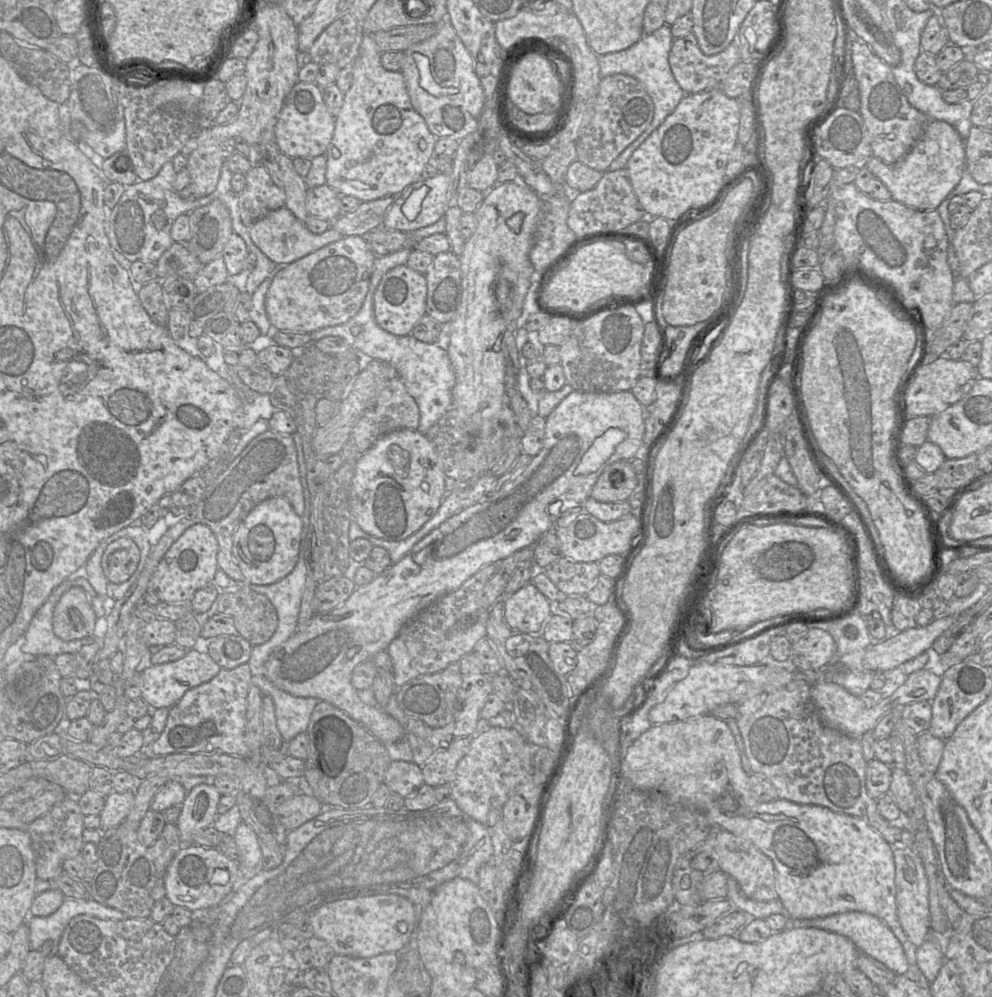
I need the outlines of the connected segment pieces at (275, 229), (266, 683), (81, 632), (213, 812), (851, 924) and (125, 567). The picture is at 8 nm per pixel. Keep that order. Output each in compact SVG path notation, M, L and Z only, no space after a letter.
M285 206L269 212L266 216L255 222L249 227L249 235L261 252L277 266L288 265L342 238L342 235L331 227L322 234L312 233Z
M255 671L251 684L273 699L278 730L290 742L299 733L306 732L315 706L321 701L315 697L297 697L276 687L261 671Z
M80 586L68 589L53 611L53 631L65 641L93 635L96 615L86 591Z
M200 784L187 791L177 821L180 840L184 845L192 844L195 832L213 825L218 816L217 807L221 794L213 784Z
M846 912L812 919L794 920L795 928L818 928L850 939L859 953L865 953L881 962L896 975L905 975L909 966L902 945L893 932L879 918L864 912Z
M119 538L108 545L102 555L101 566L110 583L127 581L138 567L140 550L130 538Z

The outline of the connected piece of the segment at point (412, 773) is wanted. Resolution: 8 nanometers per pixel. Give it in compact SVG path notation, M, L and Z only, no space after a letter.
M394 760L389 763L384 783L403 798L412 796L424 783L422 768L416 763Z

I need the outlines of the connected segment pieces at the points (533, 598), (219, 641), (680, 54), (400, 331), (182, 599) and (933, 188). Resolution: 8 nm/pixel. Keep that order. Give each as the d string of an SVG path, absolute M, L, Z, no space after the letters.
M529 582L503 598L504 617L512 628L527 634L541 634L551 614L551 601Z
M239 634L225 635L209 640L208 654L221 668L231 670L249 661L252 648Z
M693 32L682 38L674 39L669 53L669 64L673 76L686 94L716 89L718 83L740 61L740 48L737 37L722 52L707 56L700 50Z
M399 265L388 271L381 279L374 294L374 316L378 325L396 336L407 336L426 315L427 281L410 267Z
M205 524L189 527L168 549L158 564L150 581L160 601L168 603L190 603L195 592L213 583L216 571L218 541Z
M931 120L921 138L894 164L886 164L872 156L866 166L889 190L893 200L920 211L937 210L940 203L958 185L966 168L966 153L963 140L958 131L942 120Z

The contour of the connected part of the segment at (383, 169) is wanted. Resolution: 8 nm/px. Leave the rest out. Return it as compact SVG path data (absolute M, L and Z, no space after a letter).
M365 33L359 49L359 55L353 63L353 80L350 89L344 94L343 105L335 117L335 129L332 140L325 153L326 155L326 184L336 190L340 195L350 195L362 202L372 201L388 196L401 194L409 185L421 180L421 174L425 165L434 156L434 148L437 138L430 132L424 118L414 109L411 104L406 88L405 78L401 71L386 70L381 64L381 55L373 36Z

